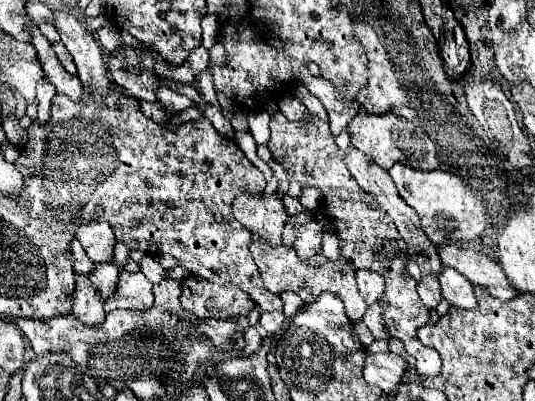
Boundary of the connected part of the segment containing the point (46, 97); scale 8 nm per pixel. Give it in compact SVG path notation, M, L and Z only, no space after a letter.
M47 78L39 80L37 86L37 102L39 102L39 116L37 122L47 122L49 120L49 110L51 110L51 100L55 96L55 86L51 86L51 82L47 82Z

